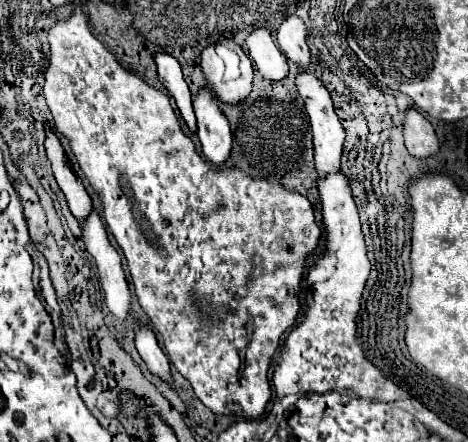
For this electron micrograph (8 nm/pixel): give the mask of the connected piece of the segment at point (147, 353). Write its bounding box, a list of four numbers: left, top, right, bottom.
[136,327,172,385]

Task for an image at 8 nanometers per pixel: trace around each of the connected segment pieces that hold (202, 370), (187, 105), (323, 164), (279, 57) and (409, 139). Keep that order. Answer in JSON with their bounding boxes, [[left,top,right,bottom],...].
[[44,5,322,419],[154,53,196,131],[296,71,346,177],[246,25,288,81],[404,107,440,159]]

